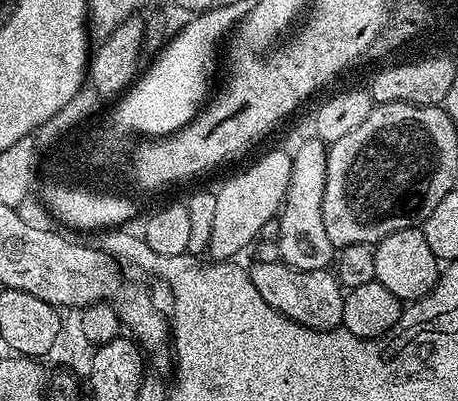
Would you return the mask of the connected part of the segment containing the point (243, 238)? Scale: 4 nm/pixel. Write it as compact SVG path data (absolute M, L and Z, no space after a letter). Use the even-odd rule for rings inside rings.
M271 150L259 158L248 170L235 174L220 190L214 191L217 209L213 216L213 232L209 236L206 253L214 261L234 259L243 249L259 238L261 228L280 213L292 174L292 155L283 150Z

